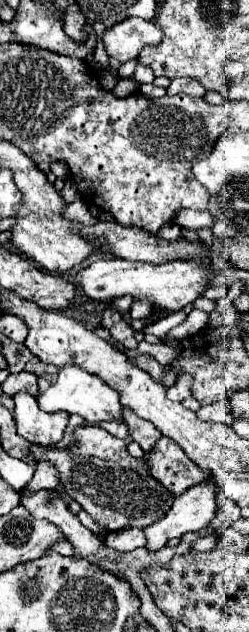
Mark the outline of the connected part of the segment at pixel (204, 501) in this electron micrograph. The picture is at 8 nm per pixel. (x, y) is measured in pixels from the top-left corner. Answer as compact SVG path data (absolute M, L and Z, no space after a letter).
M212 478L206 484L186 490L184 494L174 498L172 508L166 512L164 518L144 528L146 550L156 552L164 548L172 538L180 538L186 532L202 530L214 518L216 508L216 484Z

